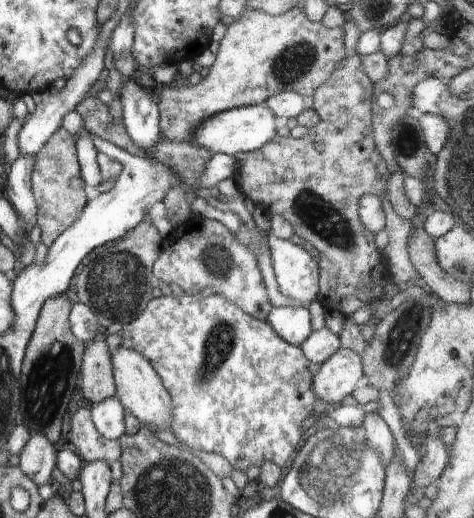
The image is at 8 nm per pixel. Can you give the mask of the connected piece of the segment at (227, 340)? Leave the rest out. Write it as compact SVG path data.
M207 292L203 294L183 293L180 296L161 295L153 298L146 308L132 322L126 323L118 332L122 338L120 347L128 347L138 351L152 363L153 369L161 378L164 388L170 393L172 401L172 416L169 428L175 437L182 444L204 452L215 452L222 455L230 464L233 470L244 470L250 467L260 468L266 461L272 461L280 468L286 466L286 462L294 456L300 440L302 440L302 422L313 413L315 394L312 392L311 384L313 376L318 372L321 365L314 364L306 358L301 347L287 343L281 336L278 336L271 324L266 320L260 320L244 312L237 304L231 303L224 295Z

